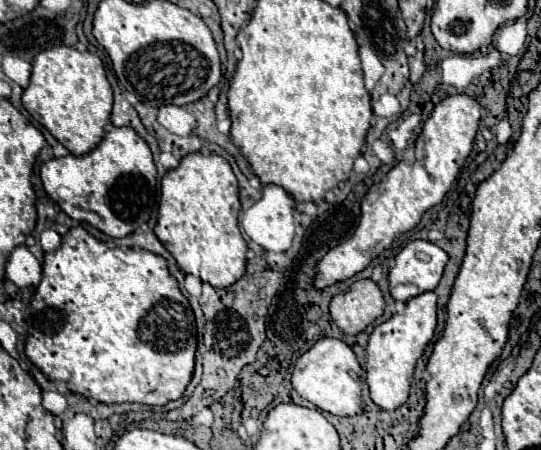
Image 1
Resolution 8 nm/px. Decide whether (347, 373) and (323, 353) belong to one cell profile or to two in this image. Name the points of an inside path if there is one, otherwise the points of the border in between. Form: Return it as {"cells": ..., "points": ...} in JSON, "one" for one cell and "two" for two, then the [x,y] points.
{"cells":"one","points":[[330,370]]}

